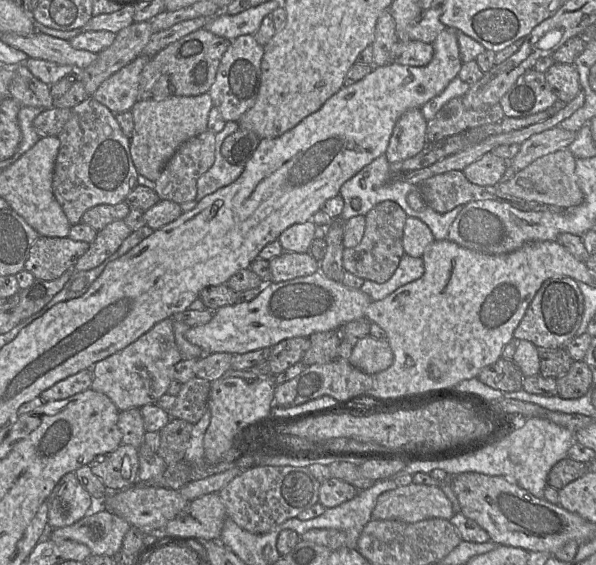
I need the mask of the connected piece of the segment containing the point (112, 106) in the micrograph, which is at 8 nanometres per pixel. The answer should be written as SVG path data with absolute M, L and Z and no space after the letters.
M139 55L128 65L107 78L95 91L93 98L114 114L131 111L138 101L142 70L150 57Z

